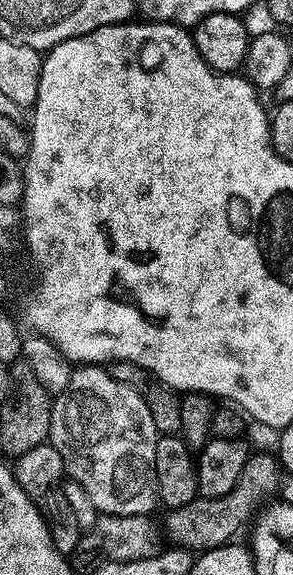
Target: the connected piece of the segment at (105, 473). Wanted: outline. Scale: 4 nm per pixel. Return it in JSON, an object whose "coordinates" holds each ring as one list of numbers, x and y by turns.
{"coordinates":[[80,366,75,369,60,395,52,402,50,430,47,443,62,454,64,471,94,502,97,513,106,516,148,516,158,508,160,495,154,470,154,450,157,438,154,418,150,418,150,406,130,386,118,382,111,371,100,366]]}

